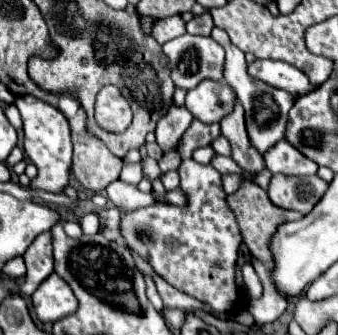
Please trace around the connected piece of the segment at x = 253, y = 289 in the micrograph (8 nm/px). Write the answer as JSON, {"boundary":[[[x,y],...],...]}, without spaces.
{"boundary":[[[247,263],[243,266],[242,276],[250,298],[259,298],[263,293],[263,286],[260,282],[257,273],[255,273],[255,270],[253,269],[253,266],[250,263]]]}

